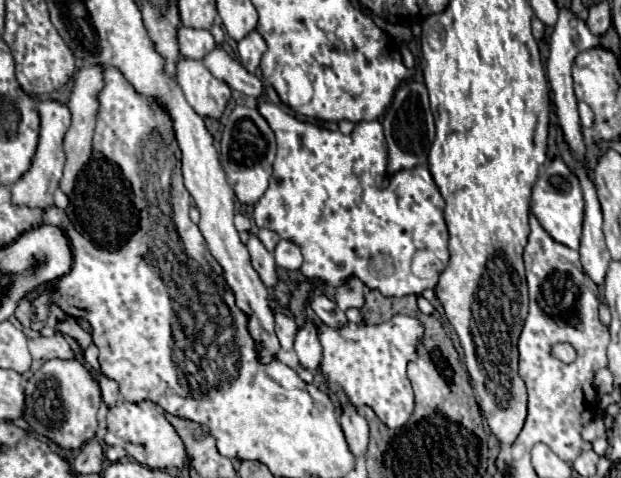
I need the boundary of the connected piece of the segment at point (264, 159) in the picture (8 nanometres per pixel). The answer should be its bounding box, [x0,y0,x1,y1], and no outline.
[220,106,276,206]

